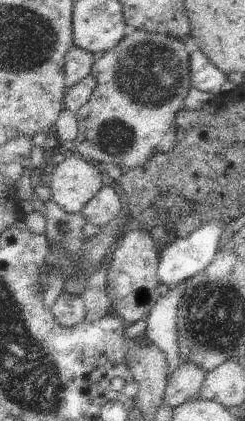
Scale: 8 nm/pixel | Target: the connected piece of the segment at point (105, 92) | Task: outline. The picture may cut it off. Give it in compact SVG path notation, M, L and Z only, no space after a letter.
M128 31L120 43L92 66L97 84L88 103L77 112L79 129L69 150L87 160L135 168L158 153L169 152L175 139L175 117L190 87L185 43L164 34Z

